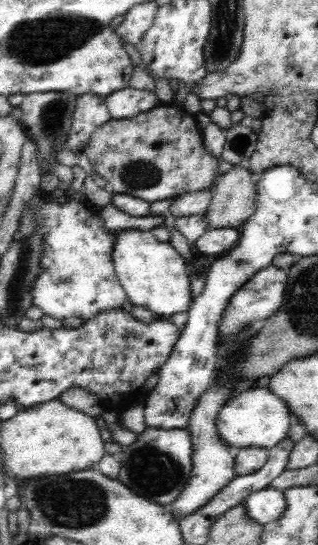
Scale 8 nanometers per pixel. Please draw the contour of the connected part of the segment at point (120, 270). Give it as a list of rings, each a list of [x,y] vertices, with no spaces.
[[[125,229],[117,234],[112,257],[117,281],[133,307],[147,308],[163,319],[188,310],[193,299],[185,261],[168,242],[159,242],[149,230]]]

